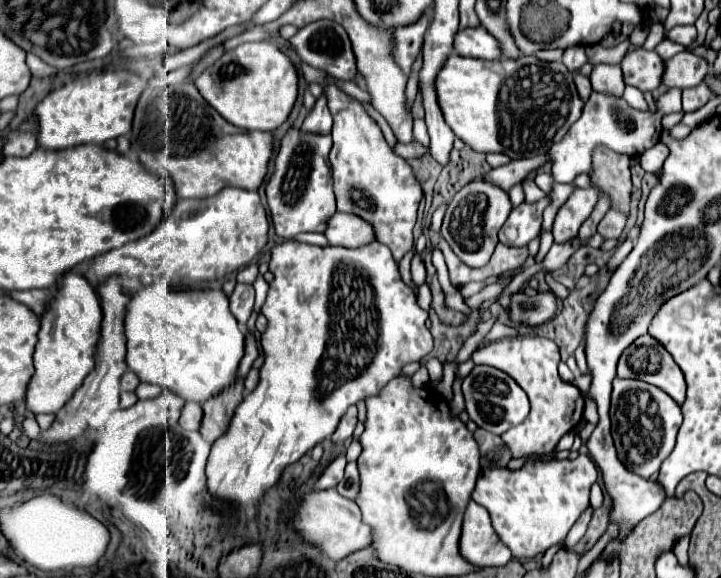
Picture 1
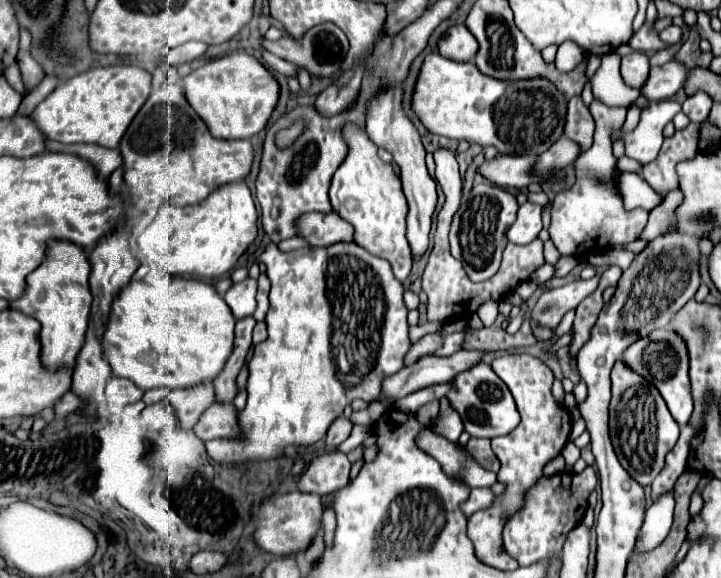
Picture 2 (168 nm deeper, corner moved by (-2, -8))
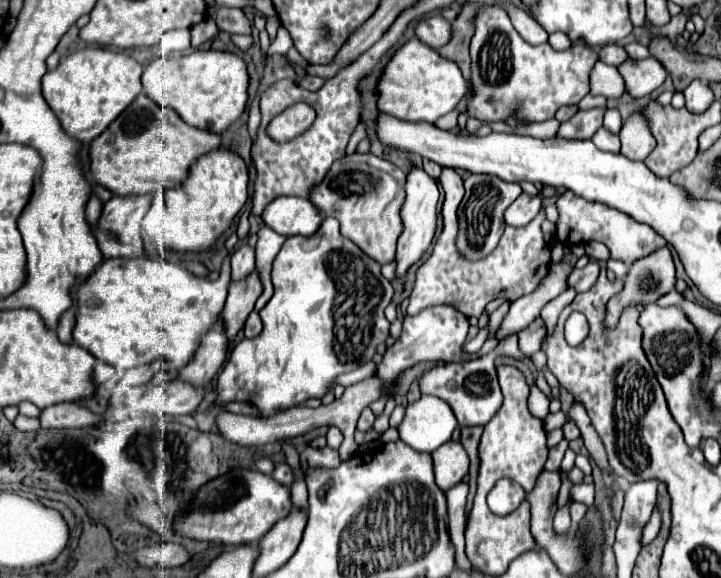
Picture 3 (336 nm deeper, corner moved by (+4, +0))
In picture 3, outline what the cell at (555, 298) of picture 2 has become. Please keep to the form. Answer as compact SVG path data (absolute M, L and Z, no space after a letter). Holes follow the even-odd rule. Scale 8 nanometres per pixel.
M590 261L584 269L574 269L568 277L568 287L574 287L578 293L582 291L588 291L596 279L598 279L598 273L600 273L600 265Z

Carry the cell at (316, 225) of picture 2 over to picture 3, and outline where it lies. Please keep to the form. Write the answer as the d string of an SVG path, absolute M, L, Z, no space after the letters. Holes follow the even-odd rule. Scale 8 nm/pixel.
M276 197L262 211L264 225L280 235L310 235L322 223L322 215L308 199L302 197Z

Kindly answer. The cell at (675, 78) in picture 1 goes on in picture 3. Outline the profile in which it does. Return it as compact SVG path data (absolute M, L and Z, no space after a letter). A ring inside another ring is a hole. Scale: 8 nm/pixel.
M646 57L638 61L628 59L622 65L618 65L618 73L624 79L626 93L630 93L632 97L650 95L666 79L666 69L654 57Z

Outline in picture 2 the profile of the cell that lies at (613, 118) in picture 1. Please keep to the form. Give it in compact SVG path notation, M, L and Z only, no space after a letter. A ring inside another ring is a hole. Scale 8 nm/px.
M654 101L650 103L640 117L638 129L626 133L626 131L614 131L612 139L622 139L626 147L626 155L640 161L650 163L658 157L658 151L662 147L662 129L666 123L672 121L672 117L680 111L680 103L676 101Z

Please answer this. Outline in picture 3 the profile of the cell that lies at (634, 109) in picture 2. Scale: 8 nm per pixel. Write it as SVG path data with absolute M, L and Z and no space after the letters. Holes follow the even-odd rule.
M614 107L614 109L606 109L606 115L604 115L604 127L612 133L618 133L622 129L622 117L620 117L620 111Z

